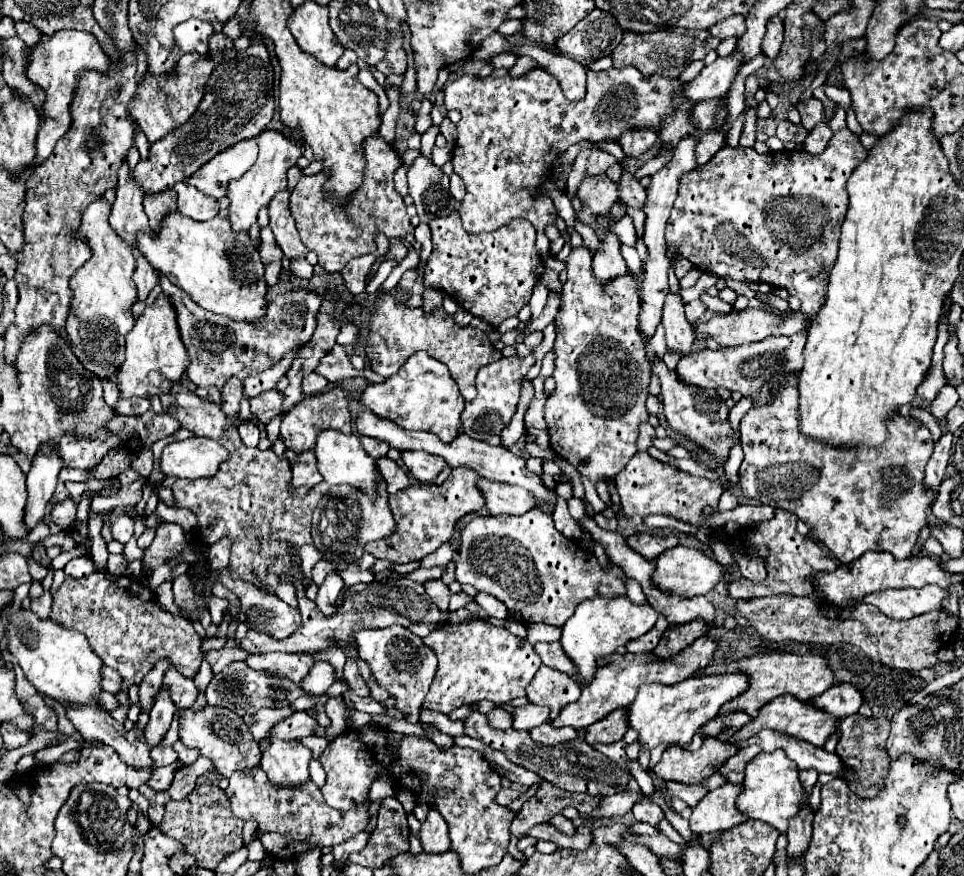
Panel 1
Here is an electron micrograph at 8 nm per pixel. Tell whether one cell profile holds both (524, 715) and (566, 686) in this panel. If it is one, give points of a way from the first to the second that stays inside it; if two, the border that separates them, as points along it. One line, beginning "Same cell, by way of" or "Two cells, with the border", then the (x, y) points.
Two cells, with the border (529, 703), (536, 704), (539, 706), (547, 706), (547, 708), (549, 708), (550, 714), (547, 723)

